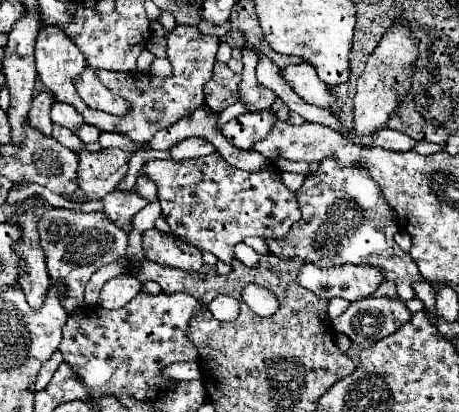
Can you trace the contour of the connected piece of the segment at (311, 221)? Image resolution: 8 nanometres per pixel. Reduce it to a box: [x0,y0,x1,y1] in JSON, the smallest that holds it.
[266,156,424,302]

